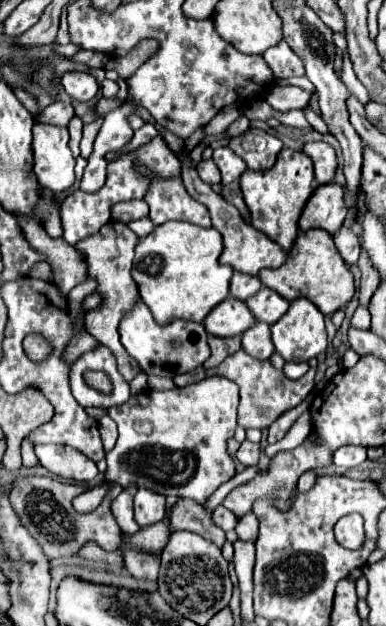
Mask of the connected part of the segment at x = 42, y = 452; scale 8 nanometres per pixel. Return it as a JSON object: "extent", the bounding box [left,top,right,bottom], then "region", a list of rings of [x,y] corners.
{"extent":[35,445,99,481],"region":[[[35,445],[35,455],[45,469],[63,479],[91,481],[99,473],[89,457],[69,445]]]}

